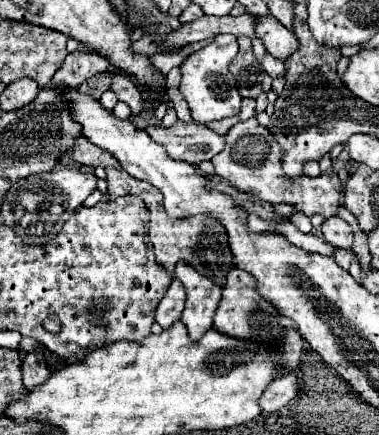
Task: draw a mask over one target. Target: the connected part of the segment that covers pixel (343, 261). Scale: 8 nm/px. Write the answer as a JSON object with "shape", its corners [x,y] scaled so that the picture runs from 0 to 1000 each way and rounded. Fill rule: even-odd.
{"shape":[[[892,570],[881,598],[887,598],[892,611],[902,611],[908,621],[918,621],[923,607],[929,607],[929,598],[934,598],[934,579],[929,575],[908,575],[908,570]]]}

